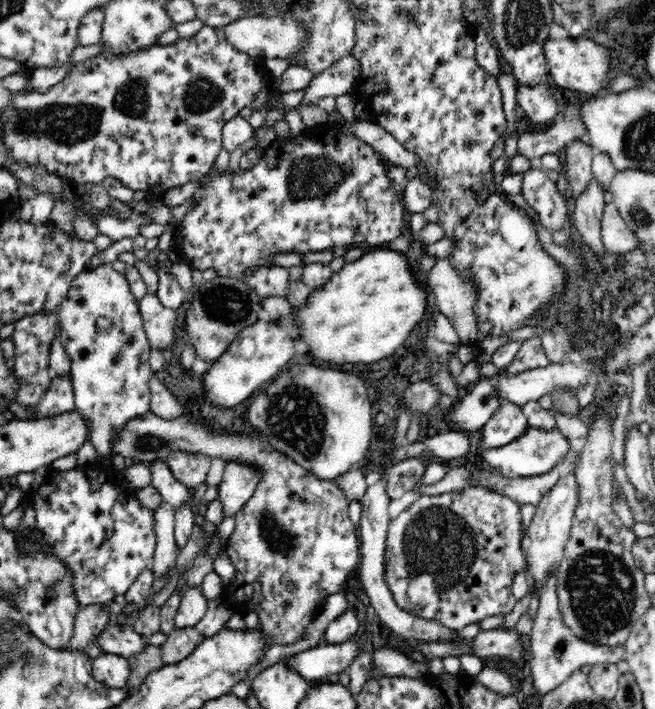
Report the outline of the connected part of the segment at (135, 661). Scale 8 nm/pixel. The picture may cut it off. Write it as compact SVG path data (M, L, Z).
M147 644L140 652L127 658L130 665L130 676L124 686L126 692L134 692L141 687L151 672L160 670L165 662L161 657L161 647Z

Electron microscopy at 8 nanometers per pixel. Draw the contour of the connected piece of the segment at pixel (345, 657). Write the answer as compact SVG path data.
M359 638L353 643L349 640L340 644L328 643L320 648L290 655L288 663L308 681L318 681L330 675L346 672L358 645Z

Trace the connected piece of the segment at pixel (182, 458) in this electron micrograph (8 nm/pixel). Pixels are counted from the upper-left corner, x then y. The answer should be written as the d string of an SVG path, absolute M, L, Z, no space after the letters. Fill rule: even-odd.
M181 450L172 451L164 458L173 478L188 489L206 482L205 478L208 476L210 460L211 457L202 453L187 453Z

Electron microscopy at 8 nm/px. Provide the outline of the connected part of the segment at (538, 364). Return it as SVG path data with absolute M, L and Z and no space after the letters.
M533 337L524 340L523 346L514 357L510 366L502 369L505 376L518 376L526 370L534 370L536 368L544 368L549 365L548 357L544 353L541 337Z

